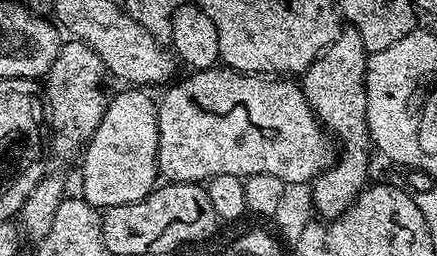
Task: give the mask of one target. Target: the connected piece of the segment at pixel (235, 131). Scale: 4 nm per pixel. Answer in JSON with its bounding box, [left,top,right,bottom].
[158,65,336,184]

